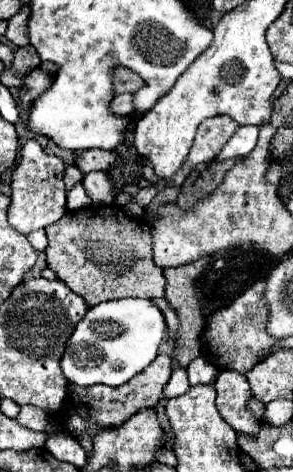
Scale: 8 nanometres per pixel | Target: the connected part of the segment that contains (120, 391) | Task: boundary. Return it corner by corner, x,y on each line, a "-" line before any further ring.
159,354
143,372
139,372
139,376
131,378
127,384
119,386
119,388
111,388
111,386
91,386
91,388
67,388
67,398
63,402
63,426
69,426
67,420
75,414
79,414
85,422
87,422
87,430
81,434
73,434
77,438
77,442
81,444
81,448
87,452
87,456
91,456
93,452
93,442
91,438
101,430
101,428
115,428
121,426
123,422
127,422
127,418
135,416
141,410
147,410
151,406
157,406
157,402
161,400
161,392
163,386
167,384
169,376
173,372
173,360
167,354

